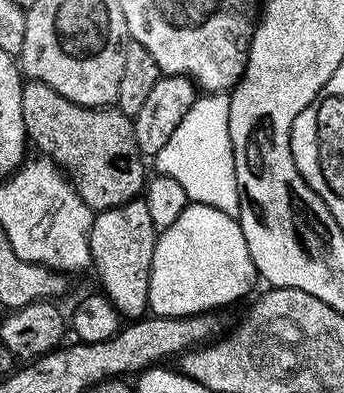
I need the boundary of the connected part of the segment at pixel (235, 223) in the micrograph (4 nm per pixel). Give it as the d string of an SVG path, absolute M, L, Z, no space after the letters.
M192 201L186 209L182 209L174 225L156 236L156 248L150 269L148 311L153 316L171 319L186 319L190 315L212 313L217 310L215 307L236 303L243 295L250 294L255 283L258 283L256 266L250 257L250 249L246 245L239 218L222 213L222 209Z

